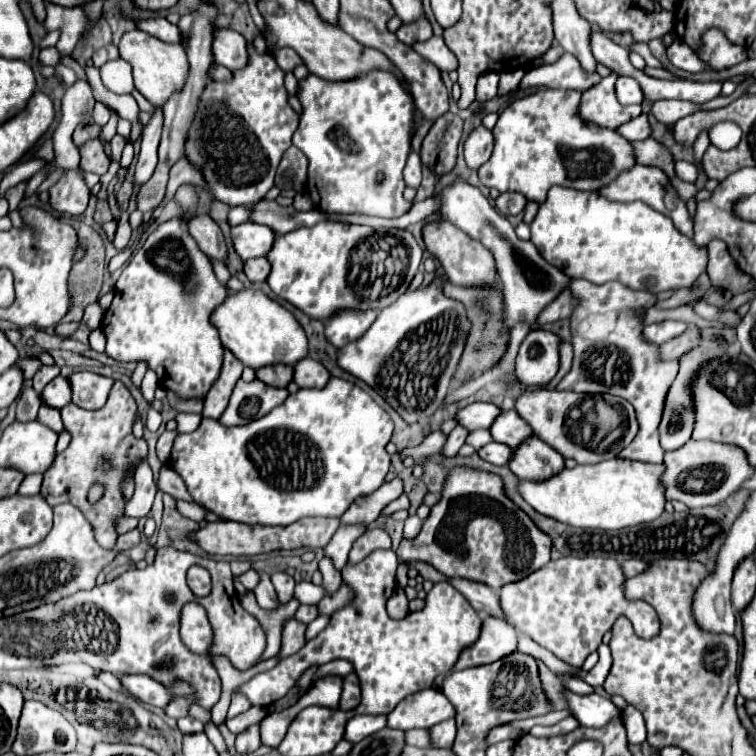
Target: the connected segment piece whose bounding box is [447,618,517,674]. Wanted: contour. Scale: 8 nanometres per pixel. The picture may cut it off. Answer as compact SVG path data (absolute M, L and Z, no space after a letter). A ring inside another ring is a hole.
M483 618L477 642L473 642L473 646L467 646L467 650L461 650L457 662L447 674L495 662L515 650L517 650L517 630L503 618Z

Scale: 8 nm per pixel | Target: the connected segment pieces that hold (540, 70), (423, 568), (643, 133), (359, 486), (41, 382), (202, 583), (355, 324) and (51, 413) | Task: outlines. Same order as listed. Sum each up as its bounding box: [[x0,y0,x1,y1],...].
[[519,54,601,90],[413,561,447,584],[615,114,651,140],[169,378,391,526],[33,366,59,398],[187,566,211,596],[325,310,377,348],[37,402,63,432]]

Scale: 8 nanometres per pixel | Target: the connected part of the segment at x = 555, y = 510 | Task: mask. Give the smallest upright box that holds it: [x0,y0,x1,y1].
[519,458,665,530]

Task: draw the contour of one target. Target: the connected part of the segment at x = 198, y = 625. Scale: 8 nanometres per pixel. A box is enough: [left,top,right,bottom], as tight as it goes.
[181,602,213,655]

